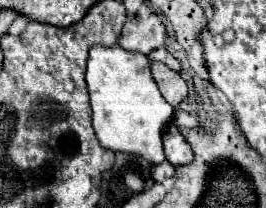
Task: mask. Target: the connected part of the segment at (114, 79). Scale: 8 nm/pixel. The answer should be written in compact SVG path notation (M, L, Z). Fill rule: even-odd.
M117 44L93 46L87 60L87 86L93 108L93 128L103 148L145 158L151 164L165 160L161 136L173 118L173 106L161 96L145 54L123 50Z

